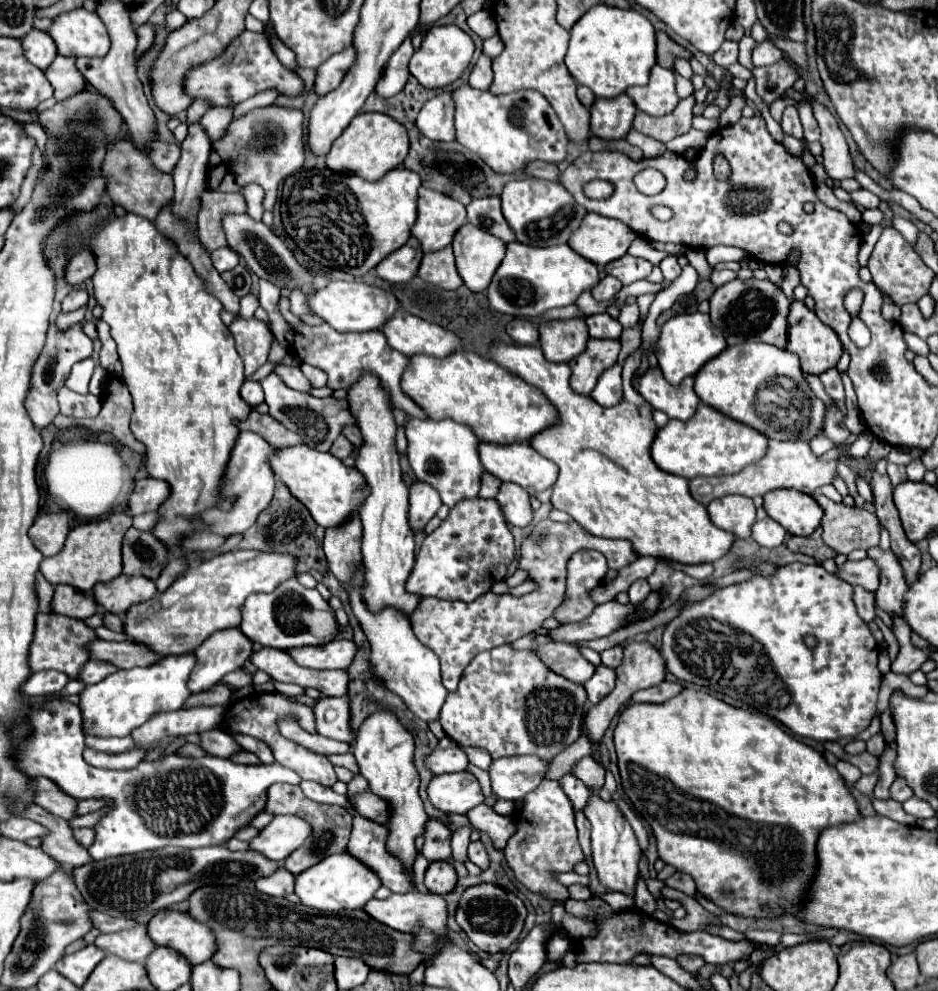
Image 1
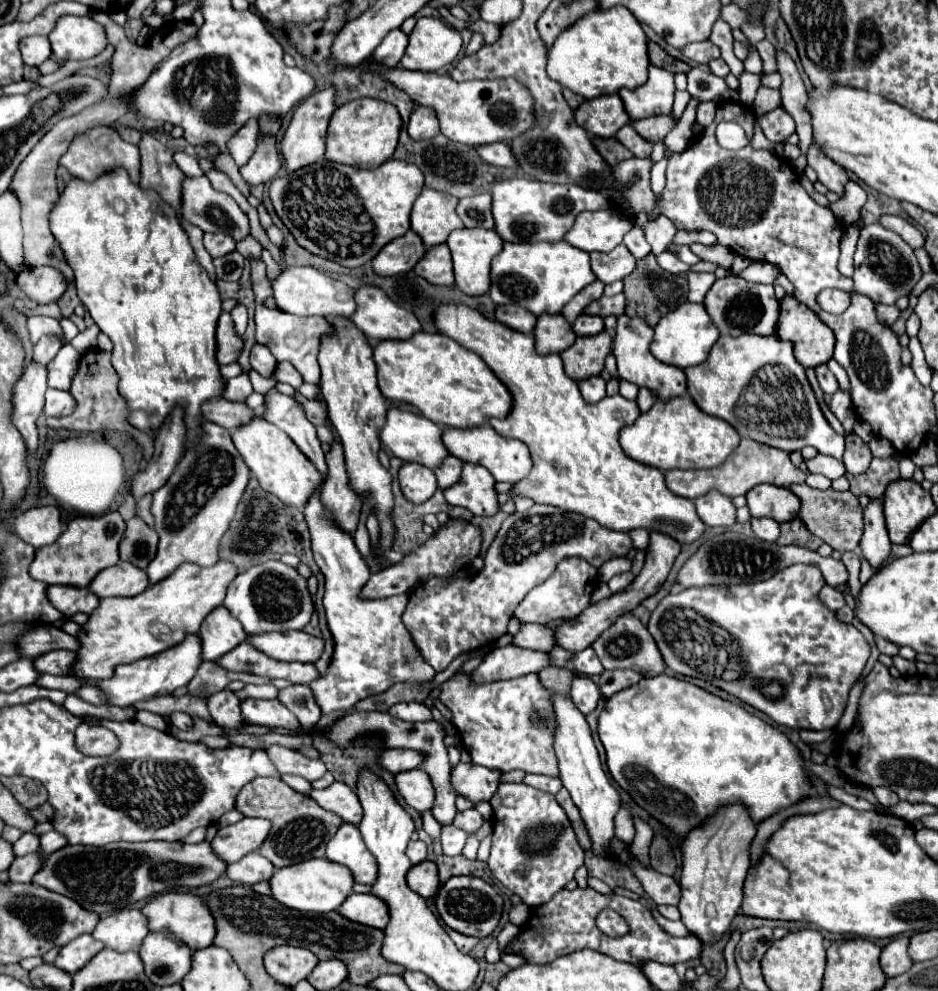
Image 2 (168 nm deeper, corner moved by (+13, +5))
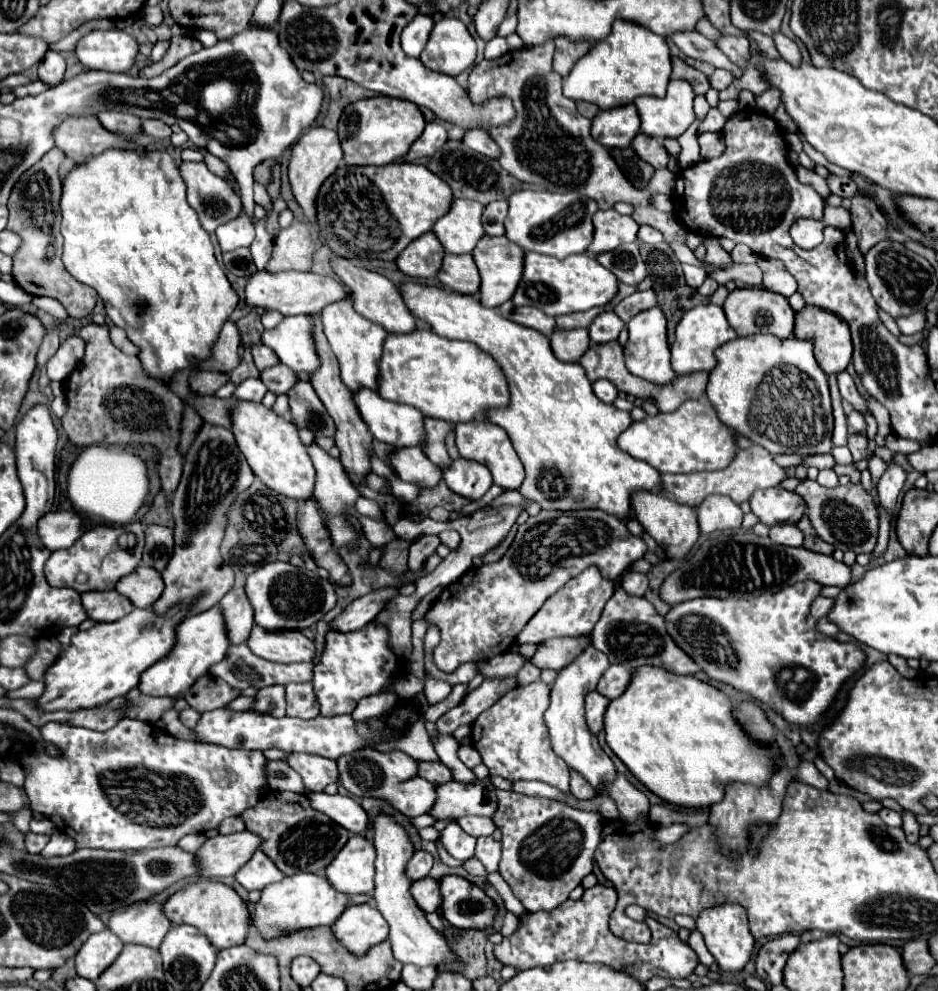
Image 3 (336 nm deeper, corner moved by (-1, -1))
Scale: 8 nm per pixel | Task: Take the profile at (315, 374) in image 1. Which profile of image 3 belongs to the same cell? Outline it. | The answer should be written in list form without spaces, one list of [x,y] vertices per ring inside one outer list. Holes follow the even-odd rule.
[[[279,363],[273,369],[261,371],[261,381],[267,385],[269,391],[279,395],[279,393],[287,393],[291,387],[295,387],[299,377],[297,377],[297,373],[293,369]]]

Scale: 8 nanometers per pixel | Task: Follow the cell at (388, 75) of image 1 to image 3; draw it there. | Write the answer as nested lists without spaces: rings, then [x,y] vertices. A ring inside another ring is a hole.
[[[417,15],[401,33],[401,47],[409,57],[419,57],[425,49],[429,33],[433,29],[433,19],[427,15]]]

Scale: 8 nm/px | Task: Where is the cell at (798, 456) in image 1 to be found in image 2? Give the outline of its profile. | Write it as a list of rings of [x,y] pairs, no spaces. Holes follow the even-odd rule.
[[[741,439],[737,449],[733,451],[733,455],[729,455],[729,459],[721,467],[691,469],[691,471],[673,469],[673,471],[665,471],[665,481],[667,481],[667,487],[675,495],[687,497],[687,499],[697,499],[711,489],[715,489],[727,497],[737,497],[737,495],[745,495],[745,491],[749,491],[749,487],[762,483],[781,485],[781,487],[787,487],[793,483],[805,483],[805,473],[801,469],[793,467],[793,463],[789,461],[789,453],[785,453],[781,449],[773,449],[769,445],[761,445],[753,439]]]

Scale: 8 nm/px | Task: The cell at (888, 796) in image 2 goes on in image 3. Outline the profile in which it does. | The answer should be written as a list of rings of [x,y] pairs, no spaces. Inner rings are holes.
[[[903,811],[901,817],[903,817],[903,831],[905,831],[907,839],[909,839],[909,841],[919,841],[919,823],[917,823],[915,813]]]

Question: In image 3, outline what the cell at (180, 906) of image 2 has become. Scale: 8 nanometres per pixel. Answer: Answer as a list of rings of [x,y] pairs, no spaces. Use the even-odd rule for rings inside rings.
[[[197,881],[189,883],[175,895],[171,895],[163,905],[163,915],[173,925],[193,925],[203,933],[217,949],[227,949],[243,943],[243,937],[247,935],[247,921],[249,911],[245,901],[227,885],[217,881]]]

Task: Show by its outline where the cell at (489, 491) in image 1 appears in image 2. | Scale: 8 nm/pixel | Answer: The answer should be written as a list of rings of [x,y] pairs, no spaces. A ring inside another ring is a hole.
[[[457,457],[445,459],[445,463],[435,471],[435,477],[437,477],[441,489],[447,489],[447,487],[451,487],[453,483],[459,481],[459,477],[461,477],[461,465],[463,463]]]

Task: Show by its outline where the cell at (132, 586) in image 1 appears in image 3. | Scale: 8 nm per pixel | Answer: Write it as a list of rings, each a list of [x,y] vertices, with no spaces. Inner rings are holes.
[[[139,565],[133,573],[121,577],[115,589],[123,597],[127,597],[133,607],[147,609],[163,593],[163,579],[159,573],[155,573],[155,569],[147,569],[145,565]]]

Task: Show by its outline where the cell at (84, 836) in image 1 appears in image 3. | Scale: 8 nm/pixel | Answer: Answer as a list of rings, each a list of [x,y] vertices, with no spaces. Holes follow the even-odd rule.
[[[53,833],[49,843],[45,845],[45,849],[41,851],[41,857],[51,859],[57,855],[71,855],[75,851],[75,841],[71,841],[71,837],[67,837],[65,833]]]

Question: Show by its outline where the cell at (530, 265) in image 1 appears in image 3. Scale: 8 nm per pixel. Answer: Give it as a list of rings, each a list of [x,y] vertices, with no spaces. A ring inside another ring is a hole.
[[[525,253],[523,277],[511,301],[515,305],[537,307],[551,317],[559,317],[575,311],[587,311],[591,307],[607,305],[617,293],[617,285],[619,285],[617,277],[609,269],[599,265],[599,261],[589,253],[577,253],[563,261],[551,255]]]

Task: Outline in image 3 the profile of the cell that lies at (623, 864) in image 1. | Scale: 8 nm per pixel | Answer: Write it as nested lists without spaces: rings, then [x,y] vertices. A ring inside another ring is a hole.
[[[593,645],[587,647],[571,665],[567,665],[565,669],[559,671],[557,681],[551,687],[551,703],[549,709],[545,711],[545,721],[549,727],[549,735],[551,735],[551,745],[553,751],[579,775],[583,775],[587,779],[587,783],[595,789],[597,795],[605,793],[605,787],[609,783],[615,781],[617,771],[613,761],[607,757],[607,753],[601,749],[597,735],[591,733],[587,719],[585,719],[585,697],[587,693],[591,693],[599,679],[603,677],[603,673],[609,667],[609,659],[599,653]]]

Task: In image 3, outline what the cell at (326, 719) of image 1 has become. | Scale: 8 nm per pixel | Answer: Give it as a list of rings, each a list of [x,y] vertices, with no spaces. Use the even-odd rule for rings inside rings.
[[[289,683],[287,689],[287,717],[311,719],[319,715],[319,703],[311,683]]]

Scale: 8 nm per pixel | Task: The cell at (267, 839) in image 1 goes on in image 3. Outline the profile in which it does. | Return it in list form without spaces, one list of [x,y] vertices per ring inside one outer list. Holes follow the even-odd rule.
[[[251,831],[217,835],[209,839],[199,851],[199,865],[203,865],[203,879],[207,877],[233,877],[243,863],[247,863],[255,849],[261,849],[263,839]]]

